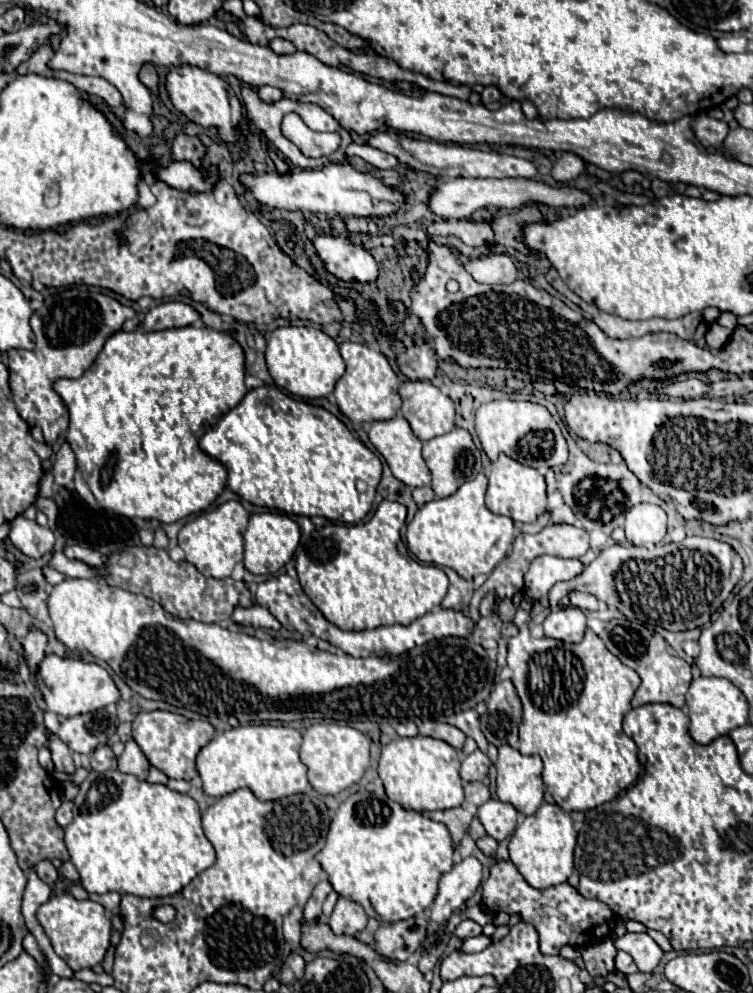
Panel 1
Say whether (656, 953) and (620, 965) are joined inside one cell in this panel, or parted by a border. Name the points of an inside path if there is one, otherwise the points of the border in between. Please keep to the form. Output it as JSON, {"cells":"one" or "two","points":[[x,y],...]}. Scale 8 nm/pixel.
{"cells":"two","points":[[618,951],[627,952],[628,955],[631,955],[633,957],[633,960],[635,960],[635,964],[637,964],[637,968],[639,968],[639,971]]}

